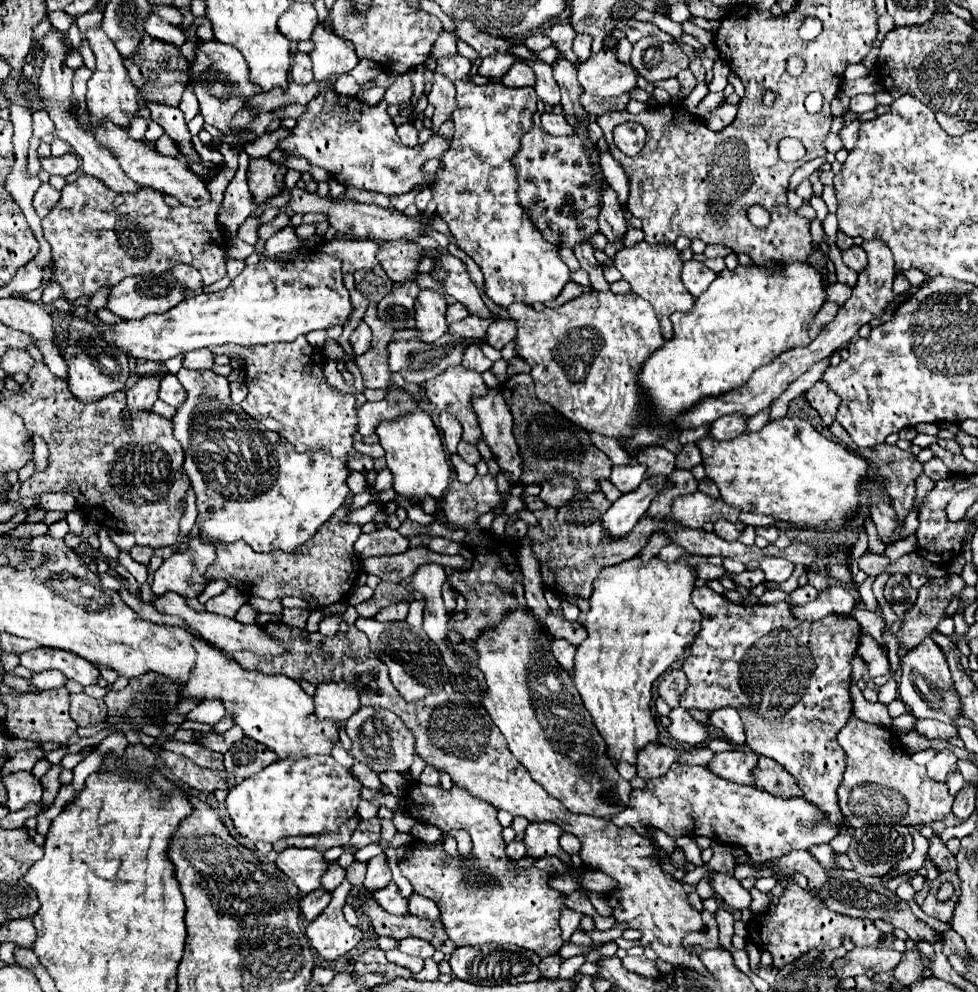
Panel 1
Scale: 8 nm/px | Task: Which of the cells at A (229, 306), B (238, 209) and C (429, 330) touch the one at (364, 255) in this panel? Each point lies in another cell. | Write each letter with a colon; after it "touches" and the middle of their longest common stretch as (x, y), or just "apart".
A: touches (332, 256)
B: apart
C: apart

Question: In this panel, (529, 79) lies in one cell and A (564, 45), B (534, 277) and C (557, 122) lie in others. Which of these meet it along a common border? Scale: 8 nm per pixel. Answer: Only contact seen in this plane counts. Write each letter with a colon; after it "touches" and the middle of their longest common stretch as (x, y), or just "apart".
A: apart
B: touches (515, 87)
C: apart

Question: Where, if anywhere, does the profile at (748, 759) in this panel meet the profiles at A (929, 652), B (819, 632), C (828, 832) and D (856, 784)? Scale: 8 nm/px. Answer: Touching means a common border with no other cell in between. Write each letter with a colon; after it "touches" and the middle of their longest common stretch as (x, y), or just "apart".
A: apart
B: touches (752, 751)
C: touches (727, 779)
D: apart

